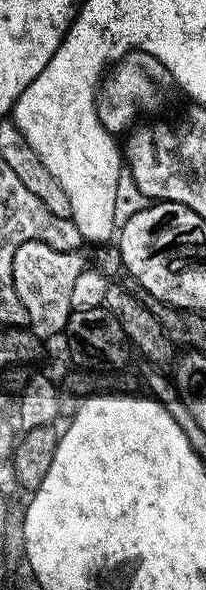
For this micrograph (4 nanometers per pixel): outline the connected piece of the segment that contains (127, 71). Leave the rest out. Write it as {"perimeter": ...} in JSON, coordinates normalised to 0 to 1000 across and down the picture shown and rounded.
{"perimeter":[[[636,86],[549,107],[510,125],[485,153],[466,158],[476,205],[539,229],[583,232],[641,220],[680,188],[777,188],[835,168],[845,142],[825,117],[767,103],[767,97],[728,97],[704,86]]]}

